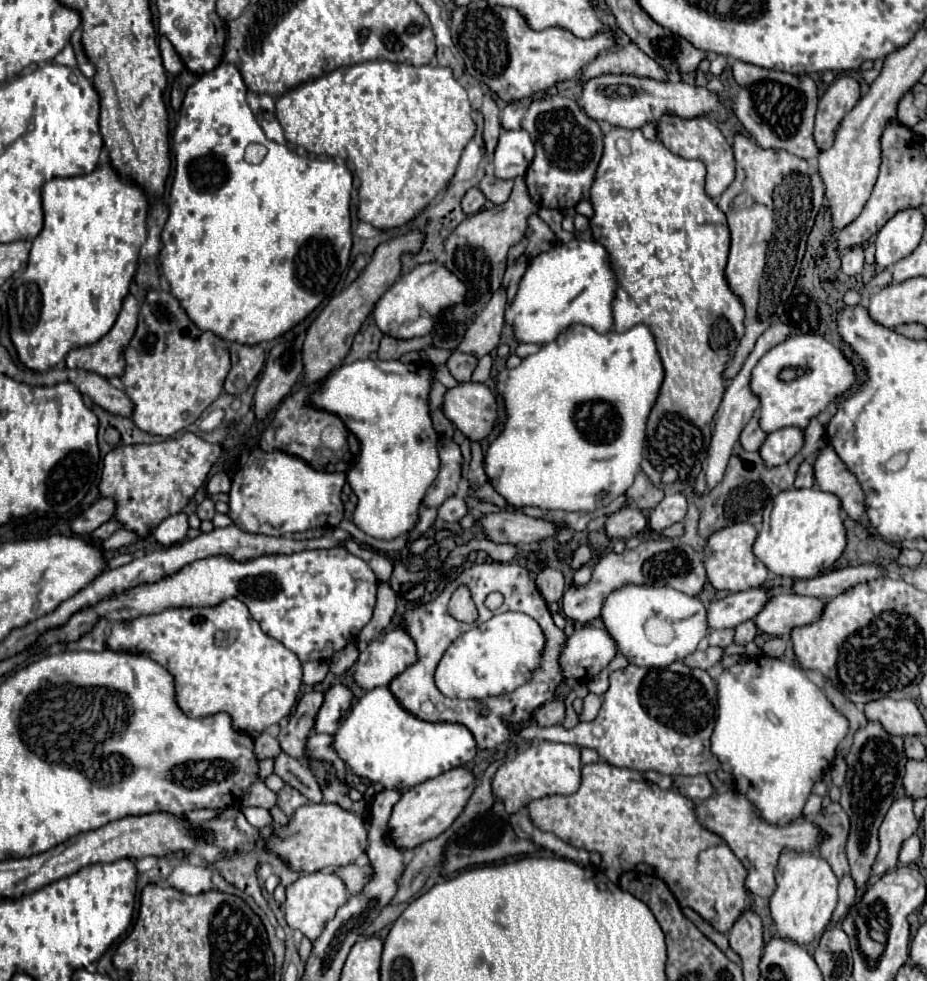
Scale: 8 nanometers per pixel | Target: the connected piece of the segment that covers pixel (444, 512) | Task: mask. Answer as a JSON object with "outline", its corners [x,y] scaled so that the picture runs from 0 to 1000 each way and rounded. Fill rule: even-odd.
{"outline":[[[484,507],[471,521],[474,521],[474,527],[480,529],[482,533],[493,533],[493,531],[497,531],[497,527],[499,527],[506,519],[504,519],[504,515],[502,515],[499,509],[495,509],[495,507]]]}

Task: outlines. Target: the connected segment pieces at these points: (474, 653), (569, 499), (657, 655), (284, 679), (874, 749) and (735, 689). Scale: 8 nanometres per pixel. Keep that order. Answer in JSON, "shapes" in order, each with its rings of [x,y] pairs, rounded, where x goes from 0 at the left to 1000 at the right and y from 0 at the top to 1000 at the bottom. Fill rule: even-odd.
{"shapes":[[[[566,625],[532,627],[528,633],[499,645],[484,657],[484,662],[480,664],[478,672],[469,682],[469,698],[480,710],[487,710],[487,713],[525,713],[530,708],[543,710],[547,706],[553,706],[560,698],[566,698],[569,694],[573,694],[575,684],[581,682],[584,678],[588,655],[590,651],[586,649],[586,641],[581,641],[581,635],[575,629],[569,629]]],[[[616,331],[577,362],[566,364],[560,374],[538,380],[536,397],[545,407],[547,431],[523,462],[528,490],[556,517],[605,521],[655,517],[683,494],[689,482],[698,421],[702,421],[702,413],[711,405],[713,390],[715,372],[707,346],[696,331],[685,331],[674,339],[657,337],[650,341],[631,331]]],[[[689,596],[670,598],[653,611],[648,631],[653,635],[653,641],[666,653],[668,664],[679,672],[679,676],[694,680],[720,680],[728,674],[739,672],[752,662],[754,653],[765,643],[763,621],[754,613],[754,609],[741,609],[739,604],[724,598],[689,598]],[[700,629],[711,629],[713,633],[720,633],[724,637],[726,651],[722,655],[709,657],[698,651],[696,633]]],[[[243,611],[234,619],[204,619],[178,621],[167,627],[154,627],[143,633],[124,633],[115,651],[118,662],[156,668],[176,678],[189,690],[191,719],[204,731],[223,731],[232,727],[247,727],[251,741],[262,747],[282,747],[286,741],[301,737],[320,719],[320,708],[327,694],[327,678],[318,666],[305,655],[282,643],[271,629],[264,615],[258,611]]],[[[935,737],[935,741],[927,743],[920,751],[920,759],[916,770],[912,772],[916,786],[912,800],[907,802],[907,823],[918,835],[918,849],[912,861],[912,870],[918,882],[918,894],[922,904],[929,906],[942,896],[942,880],[948,867],[946,847],[948,841],[963,821],[963,817],[974,808],[974,784],[978,778],[978,770],[974,766],[974,751],[959,749],[948,737]]],[[[825,668],[782,682],[773,692],[773,708],[776,729],[767,749],[767,766],[776,772],[778,782],[793,792],[795,806],[802,808],[830,839],[847,841],[864,833],[879,794],[899,778],[901,764],[916,745],[914,733],[901,725],[886,702],[866,682],[862,682],[861,677]]]]}

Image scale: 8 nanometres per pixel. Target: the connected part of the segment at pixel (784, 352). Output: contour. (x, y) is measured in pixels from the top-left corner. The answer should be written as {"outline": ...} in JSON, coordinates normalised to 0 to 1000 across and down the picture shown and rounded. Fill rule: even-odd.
{"outline":[[[868,339],[855,341],[830,356],[812,376],[810,397],[819,403],[819,433],[825,441],[843,435],[871,435],[894,411],[914,401],[924,390],[924,380],[918,368],[888,341]]]}

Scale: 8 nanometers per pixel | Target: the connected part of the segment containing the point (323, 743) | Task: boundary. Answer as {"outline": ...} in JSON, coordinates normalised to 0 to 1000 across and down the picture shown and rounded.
{"outline":[[[338,747],[331,755],[331,768],[335,772],[344,772],[344,774],[351,774],[361,783],[364,788],[364,794],[366,796],[373,796],[373,781],[366,768],[361,768],[361,761],[359,761],[359,755],[361,751],[355,749],[355,747]]]}

